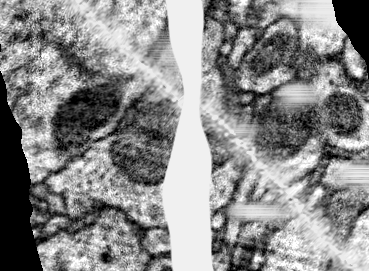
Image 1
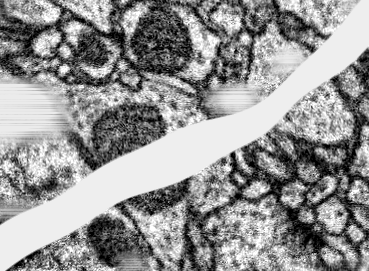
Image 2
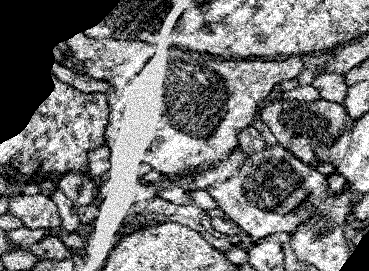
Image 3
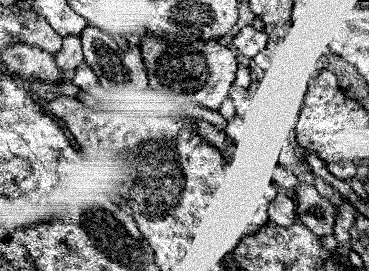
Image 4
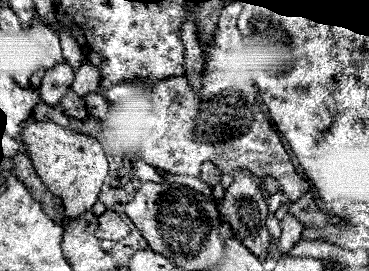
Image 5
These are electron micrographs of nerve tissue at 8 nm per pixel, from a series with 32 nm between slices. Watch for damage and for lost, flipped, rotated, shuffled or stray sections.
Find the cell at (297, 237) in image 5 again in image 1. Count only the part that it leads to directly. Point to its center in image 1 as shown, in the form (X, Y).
(271, 15)

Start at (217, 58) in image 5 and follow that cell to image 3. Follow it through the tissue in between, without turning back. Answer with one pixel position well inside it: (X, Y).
(190, 112)

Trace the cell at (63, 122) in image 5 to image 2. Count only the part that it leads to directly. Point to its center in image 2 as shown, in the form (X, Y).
(330, 157)

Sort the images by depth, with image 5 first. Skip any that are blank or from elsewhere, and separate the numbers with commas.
5, 2, 3, 4, 1

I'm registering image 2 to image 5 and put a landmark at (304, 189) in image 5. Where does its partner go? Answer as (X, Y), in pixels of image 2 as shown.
(34, 79)

